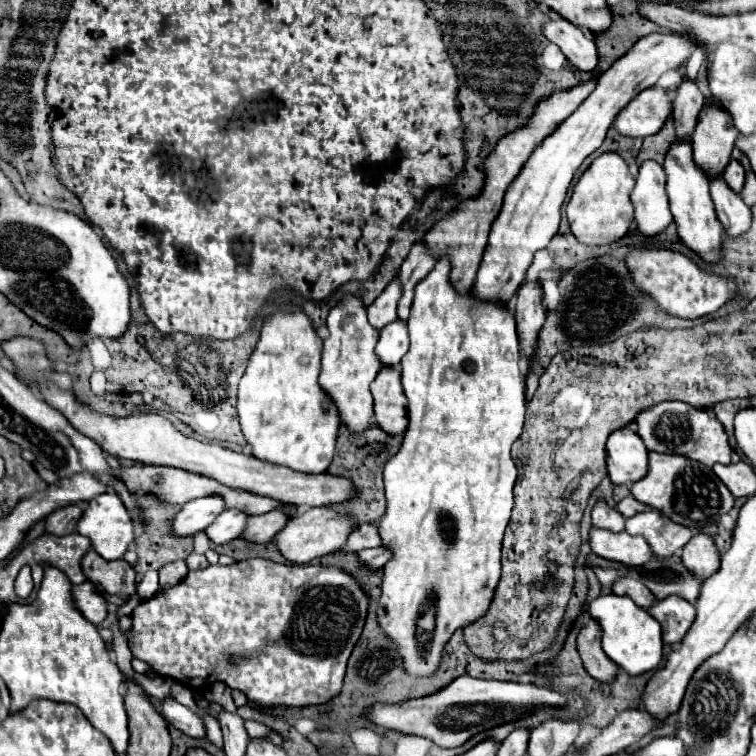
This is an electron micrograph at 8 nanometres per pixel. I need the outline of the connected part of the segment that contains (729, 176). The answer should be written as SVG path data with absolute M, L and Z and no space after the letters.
M731 160L729 166L725 168L723 180L725 180L725 184L727 184L731 190L741 192L743 182L745 182L745 170L743 170L743 166L741 166L737 160Z

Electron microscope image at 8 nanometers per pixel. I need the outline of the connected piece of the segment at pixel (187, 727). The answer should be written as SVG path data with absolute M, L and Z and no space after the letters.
M173 698L163 700L161 714L169 724L173 724L177 730L189 734L191 738L207 738L207 730L205 730L203 718L199 714L195 714L193 710L185 708L183 704L175 702Z

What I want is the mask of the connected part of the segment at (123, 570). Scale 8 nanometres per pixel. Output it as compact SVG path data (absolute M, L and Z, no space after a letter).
M89 550L81 560L81 570L103 598L115 606L123 606L135 592L135 570L125 560L107 562L95 550Z

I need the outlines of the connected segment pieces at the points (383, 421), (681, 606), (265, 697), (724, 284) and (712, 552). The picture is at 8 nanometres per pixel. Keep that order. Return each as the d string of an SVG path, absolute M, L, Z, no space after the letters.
M381 368L381 372L371 384L371 394L375 400L377 426L391 436L403 436L409 420L407 420L407 398L401 386L401 370Z
M671 594L663 600L657 600L649 614L661 624L663 628L663 642L665 644L677 644L687 634L689 626L695 618L695 606L679 598L677 594Z
M251 558L251 560L243 560L243 562L235 562L231 566L209 566L203 570L191 570L177 586L169 588L169 590L159 590L155 596L143 600L133 612L131 612L131 634L129 634L129 648L133 652L135 658L147 662L151 666L151 670L163 678L173 678L173 680L183 680L185 684L191 682L191 678L201 678L207 680L209 684L215 682L223 682L227 684L231 690L241 690L247 700L259 708L271 710L271 708L303 708L303 706L319 706L319 704L327 704L329 700L333 700L343 686L343 678L347 667L347 660L363 632L365 626L365 618L367 618L367 610L369 610L369 594L363 590L361 582L357 578L353 578L353 574L349 574L343 568L333 568L333 566L299 566L299 564L275 564L275 562L267 562L263 558Z
M631 248L627 256L627 266L633 274L633 282L637 282L643 292L647 292L661 308L669 310L669 314L677 318L701 318L719 310L729 298L733 298L733 282L729 282L729 278L705 274L679 252L659 248Z
M695 534L683 548L683 564L703 582L711 574L717 572L719 566L719 550L711 536Z

